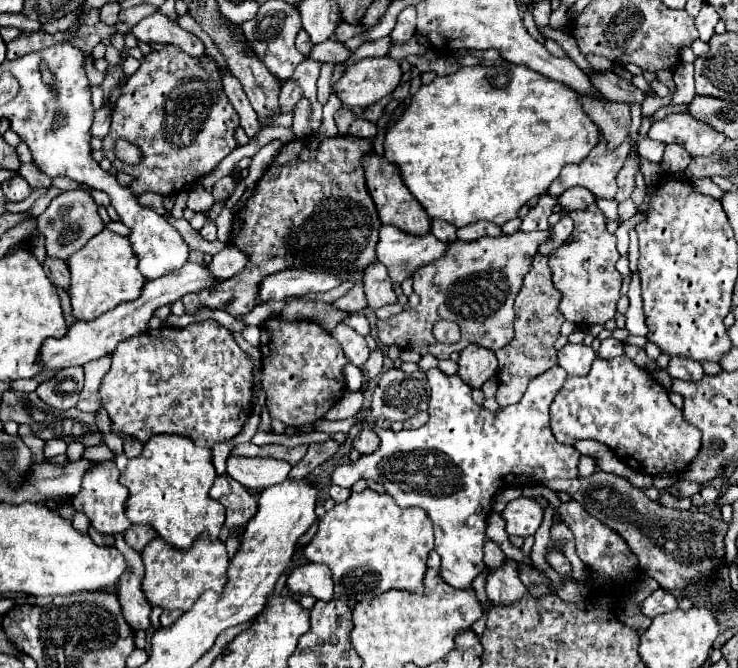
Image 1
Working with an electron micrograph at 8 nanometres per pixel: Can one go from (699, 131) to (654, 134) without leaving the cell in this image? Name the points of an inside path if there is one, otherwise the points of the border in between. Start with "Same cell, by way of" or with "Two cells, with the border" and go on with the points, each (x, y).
Same cell, by way of (677, 131)

